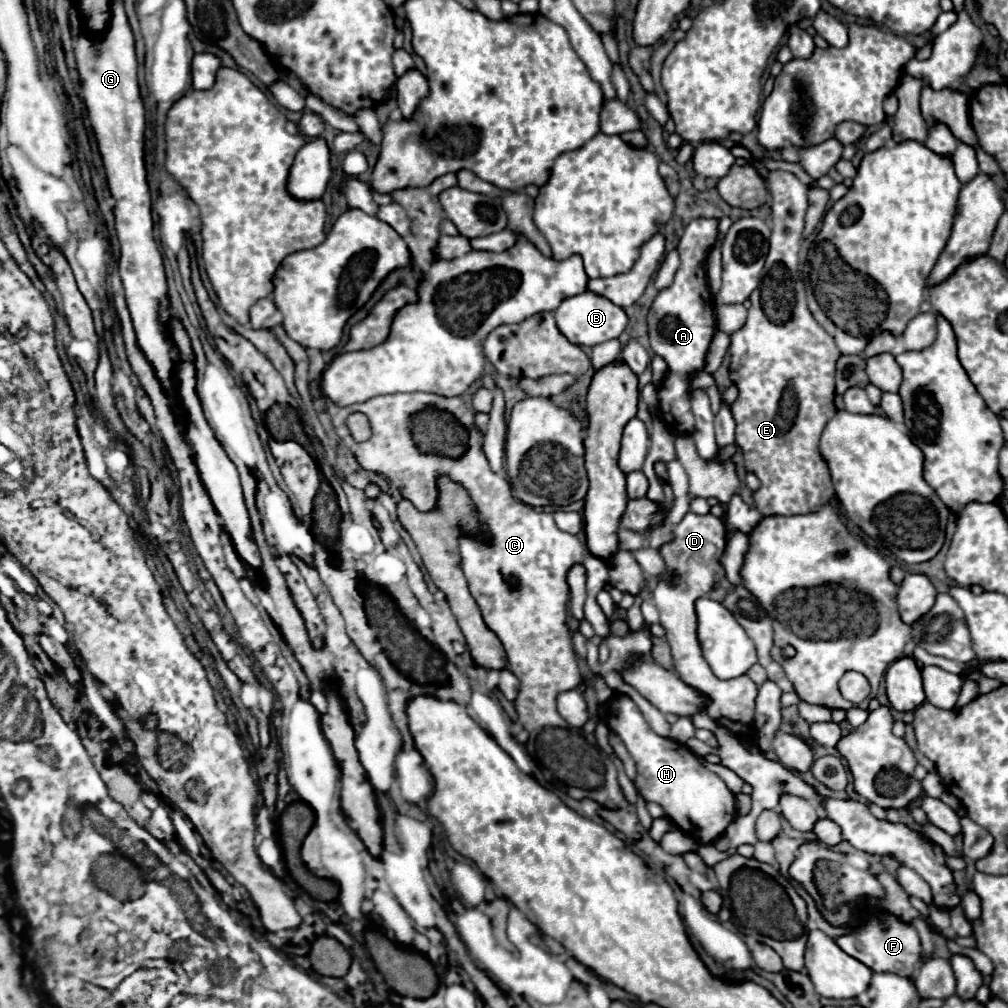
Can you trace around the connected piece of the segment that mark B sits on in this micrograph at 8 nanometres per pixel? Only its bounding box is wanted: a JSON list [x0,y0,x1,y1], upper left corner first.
[554,292,628,346]

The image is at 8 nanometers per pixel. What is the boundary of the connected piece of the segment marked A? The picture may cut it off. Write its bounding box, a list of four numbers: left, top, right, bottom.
[648,218,718,434]

